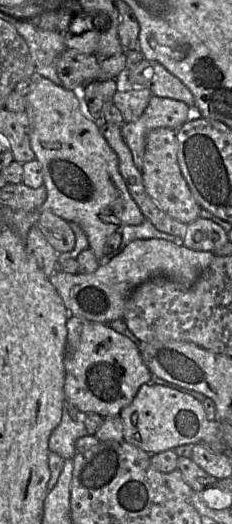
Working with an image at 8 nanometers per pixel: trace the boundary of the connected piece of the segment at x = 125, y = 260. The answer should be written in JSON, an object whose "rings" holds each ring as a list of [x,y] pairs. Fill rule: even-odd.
{"rings":[[[138,239],[130,242],[118,256],[105,260],[91,274],[69,274],[54,271],[51,282],[57,289],[71,316],[108,324],[123,319],[127,299],[140,284],[154,276],[165,276],[178,285],[191,286],[211,264],[213,252],[195,251],[181,243],[164,239]]]}

